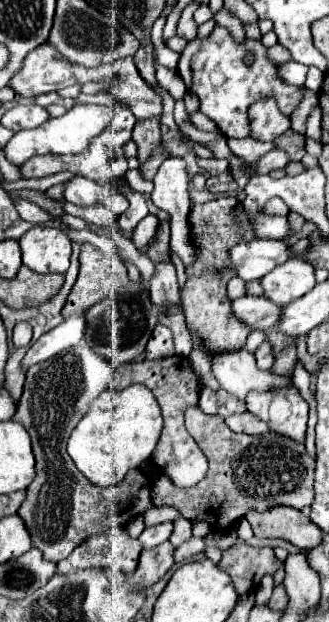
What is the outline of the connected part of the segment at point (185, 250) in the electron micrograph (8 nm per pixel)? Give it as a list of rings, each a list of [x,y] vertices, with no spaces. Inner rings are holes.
[[[168,158],[162,162],[160,170],[154,176],[154,190],[152,190],[152,202],[156,208],[166,210],[172,220],[170,220],[170,228],[172,228],[172,238],[170,238],[170,250],[174,250],[182,262],[186,266],[190,266],[196,260],[196,248],[190,242],[190,224],[188,224],[188,212],[190,212],[190,196],[188,196],[188,172],[186,172],[186,162],[182,158]]]

